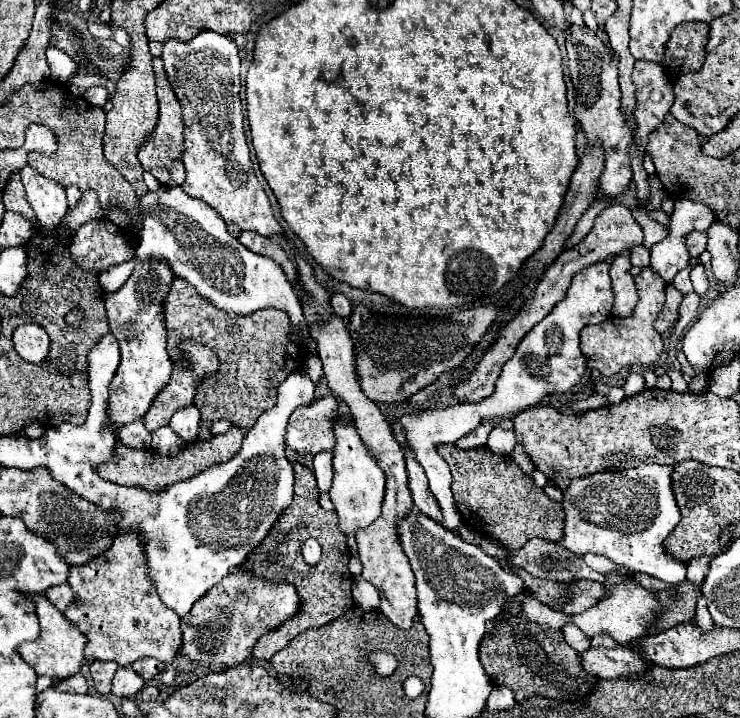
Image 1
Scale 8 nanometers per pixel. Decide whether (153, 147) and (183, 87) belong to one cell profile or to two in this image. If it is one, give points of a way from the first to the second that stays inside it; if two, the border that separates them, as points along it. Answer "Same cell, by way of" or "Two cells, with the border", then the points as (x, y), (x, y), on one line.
Two cells, with the border (161, 58), (172, 90), (176, 94), (176, 98), (180, 100), (181, 107), (183, 108), (185, 150), (181, 159), (184, 163), (186, 177), (181, 186)

